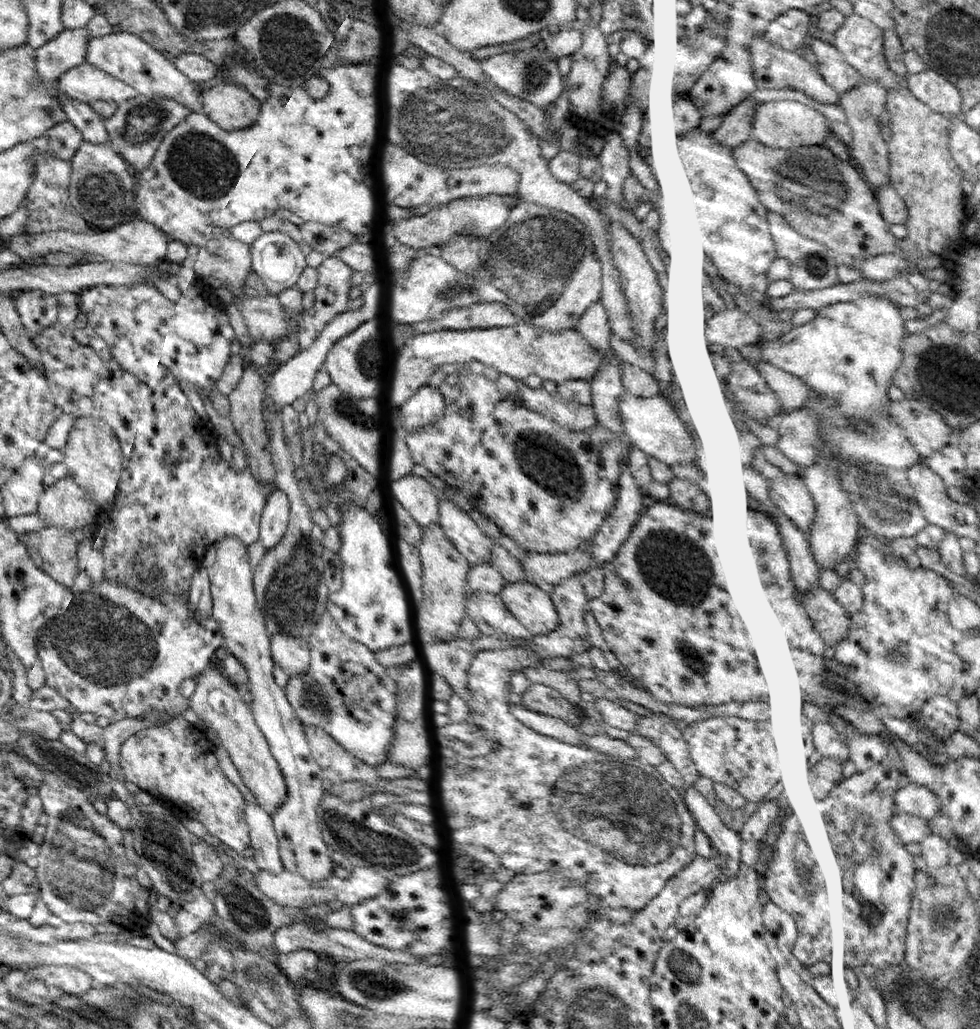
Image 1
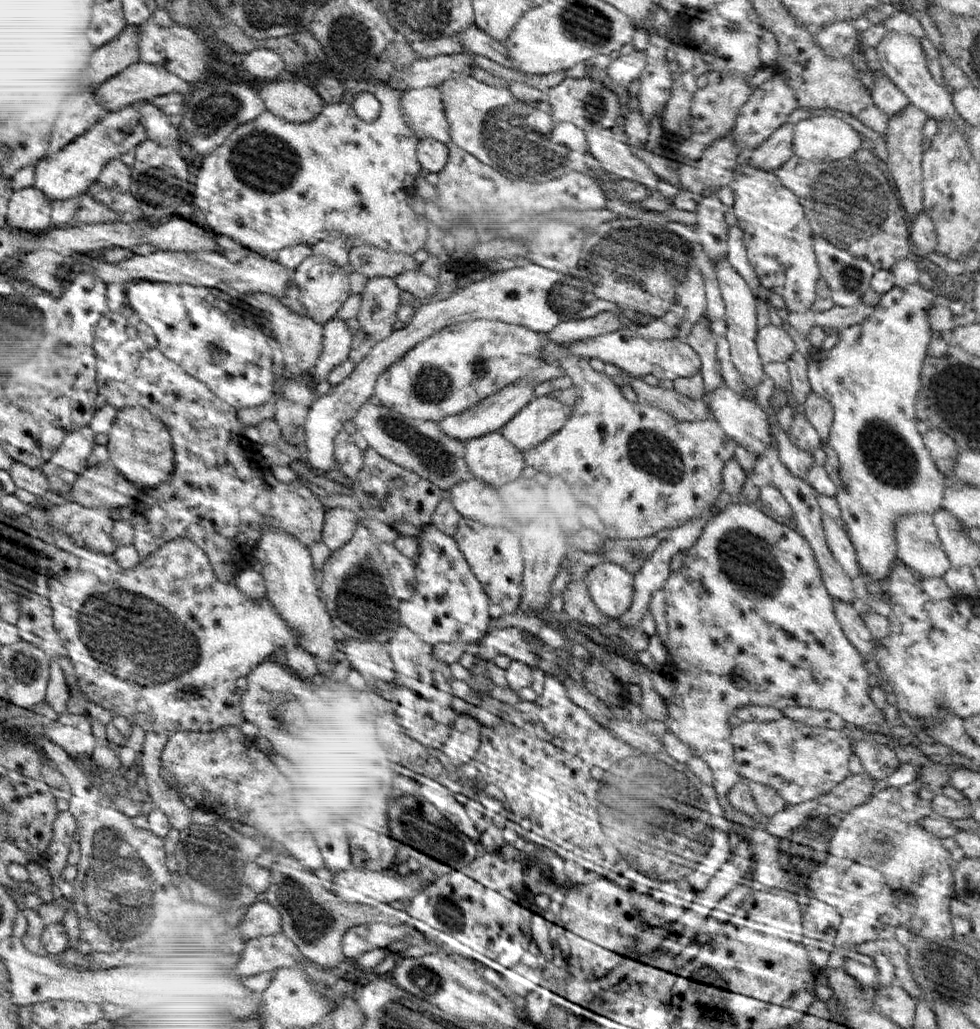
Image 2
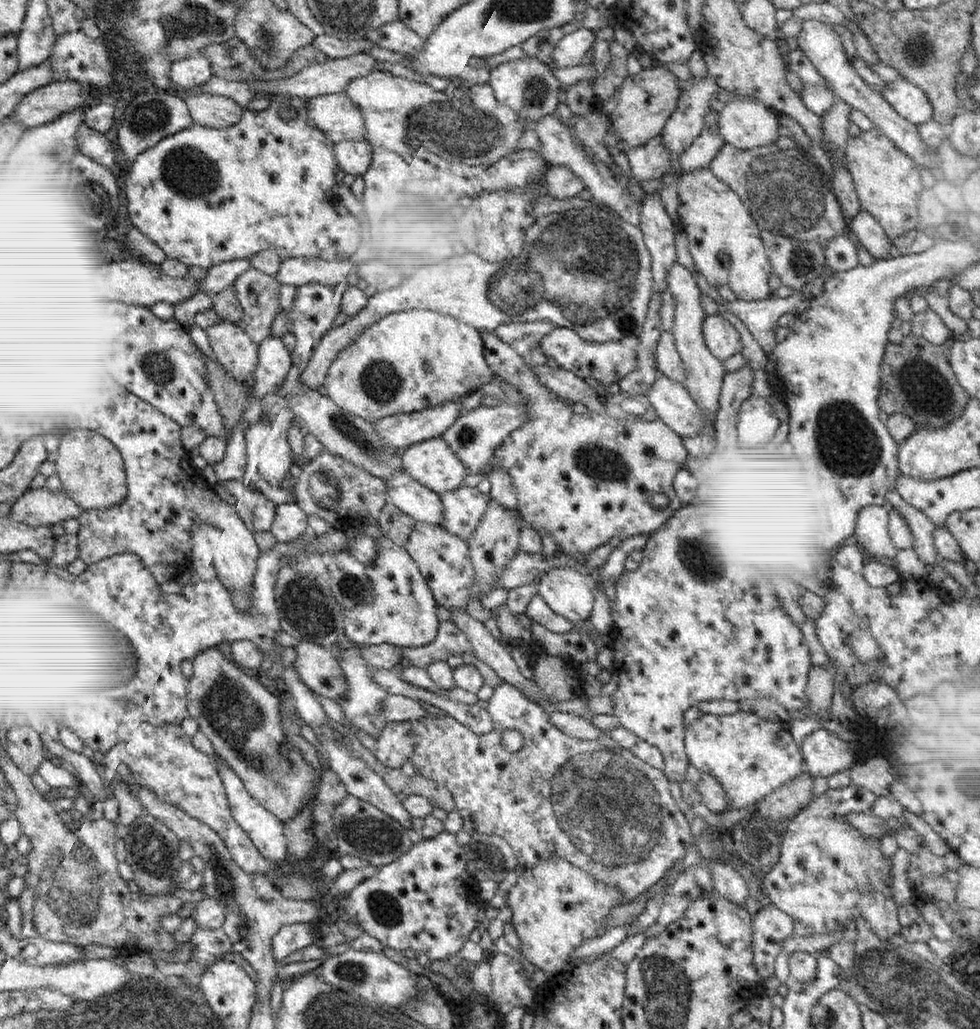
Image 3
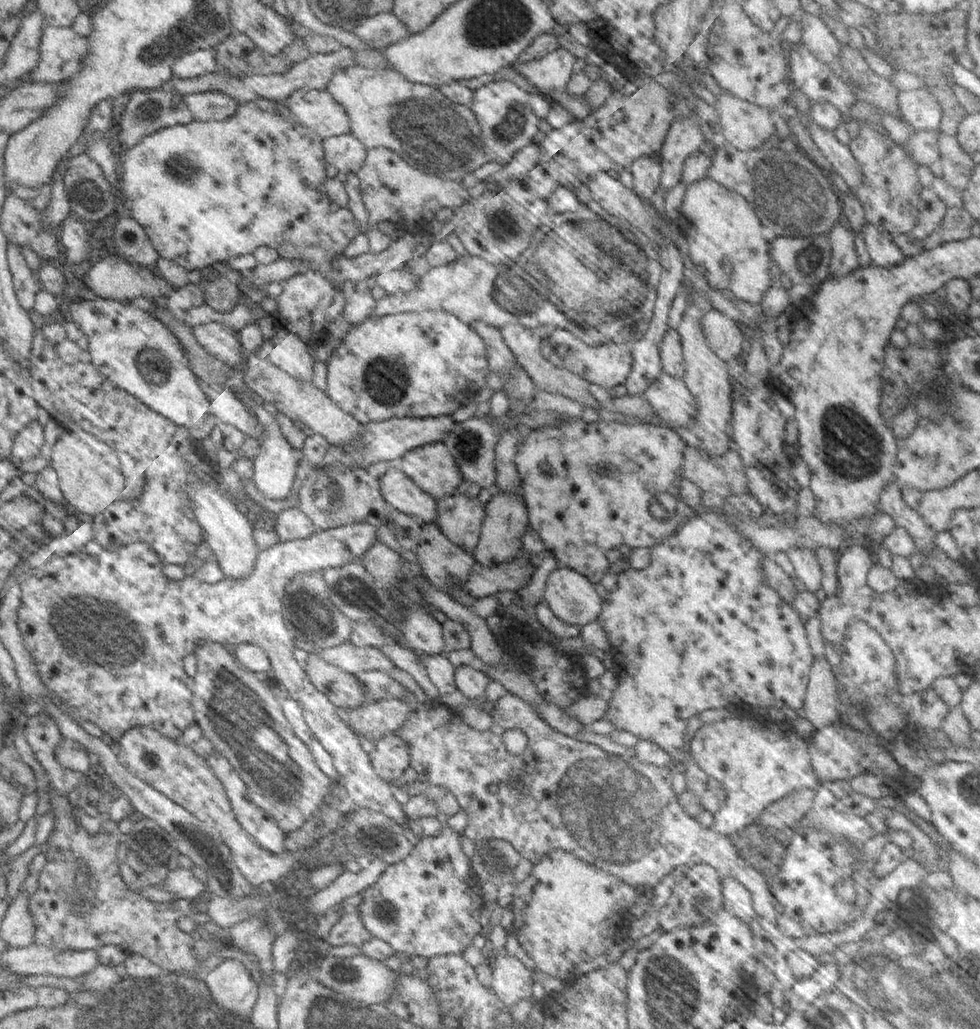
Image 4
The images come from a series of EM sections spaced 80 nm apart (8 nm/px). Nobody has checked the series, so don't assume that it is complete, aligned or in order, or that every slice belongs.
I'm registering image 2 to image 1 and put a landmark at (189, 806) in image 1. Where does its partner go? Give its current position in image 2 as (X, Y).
(242, 813)

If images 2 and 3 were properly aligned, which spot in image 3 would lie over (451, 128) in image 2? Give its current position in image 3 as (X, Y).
(379, 132)

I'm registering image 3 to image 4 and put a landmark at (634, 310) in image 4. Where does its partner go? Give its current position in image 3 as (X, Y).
(629, 307)

